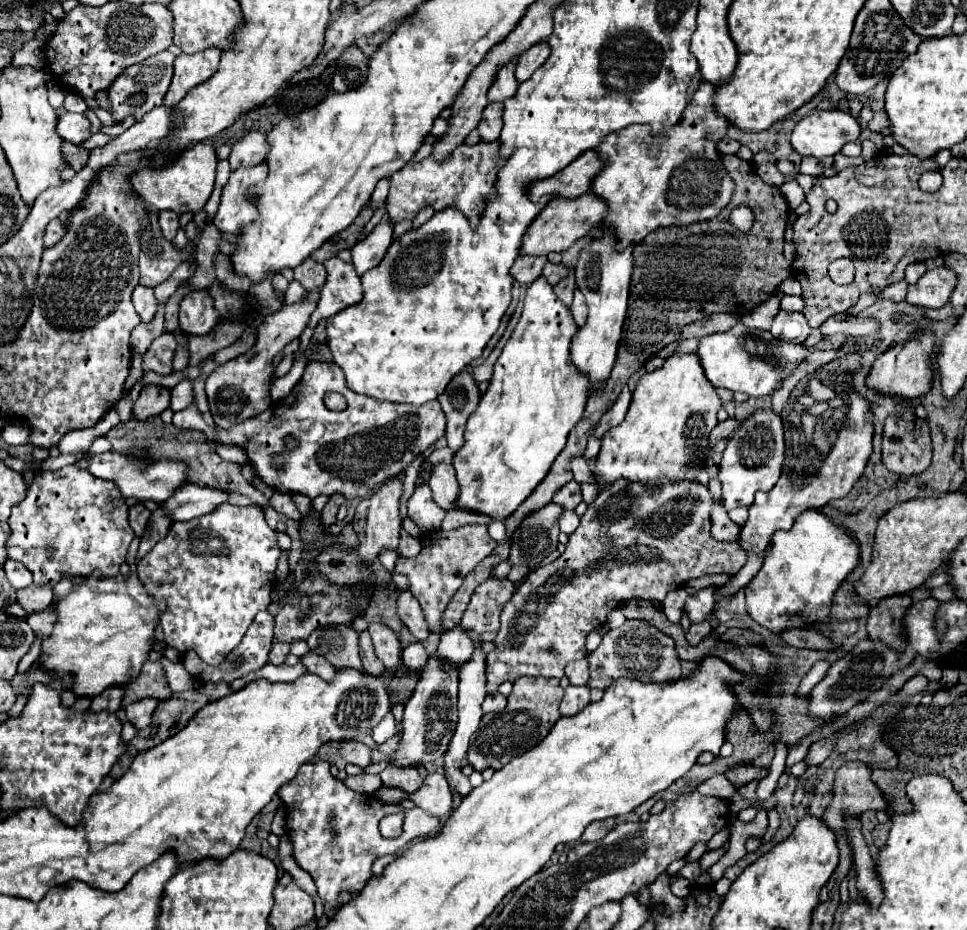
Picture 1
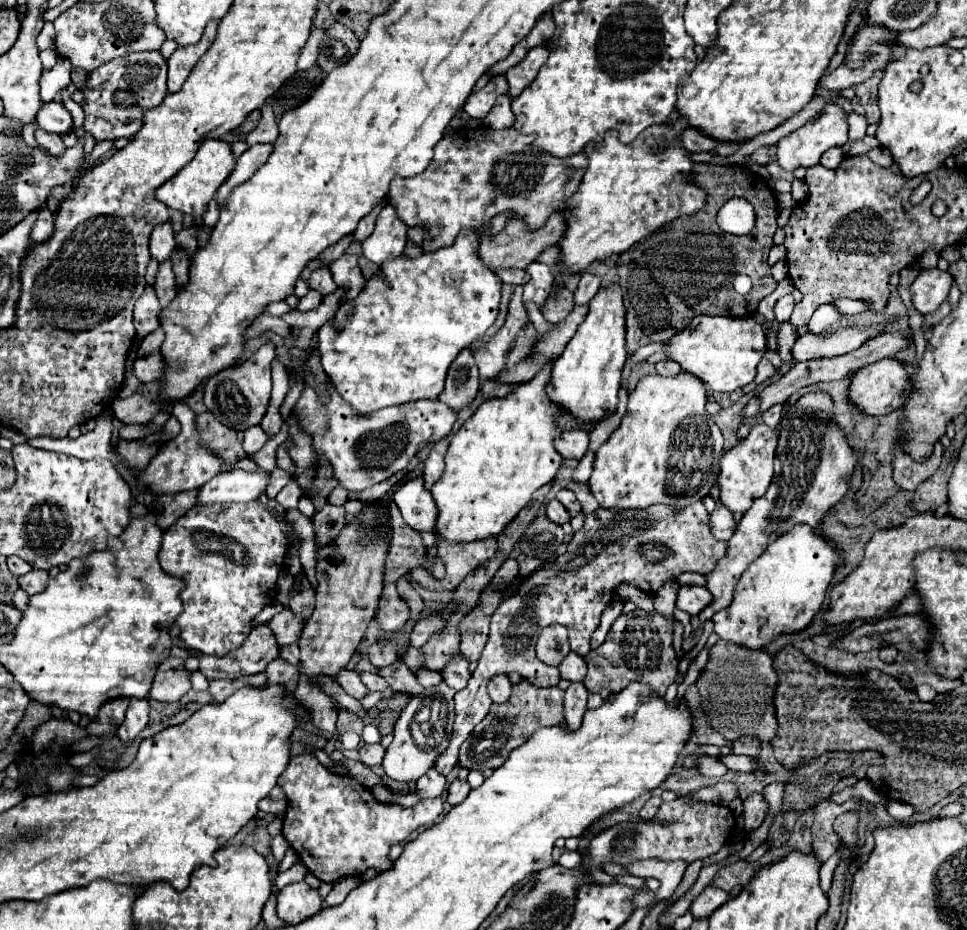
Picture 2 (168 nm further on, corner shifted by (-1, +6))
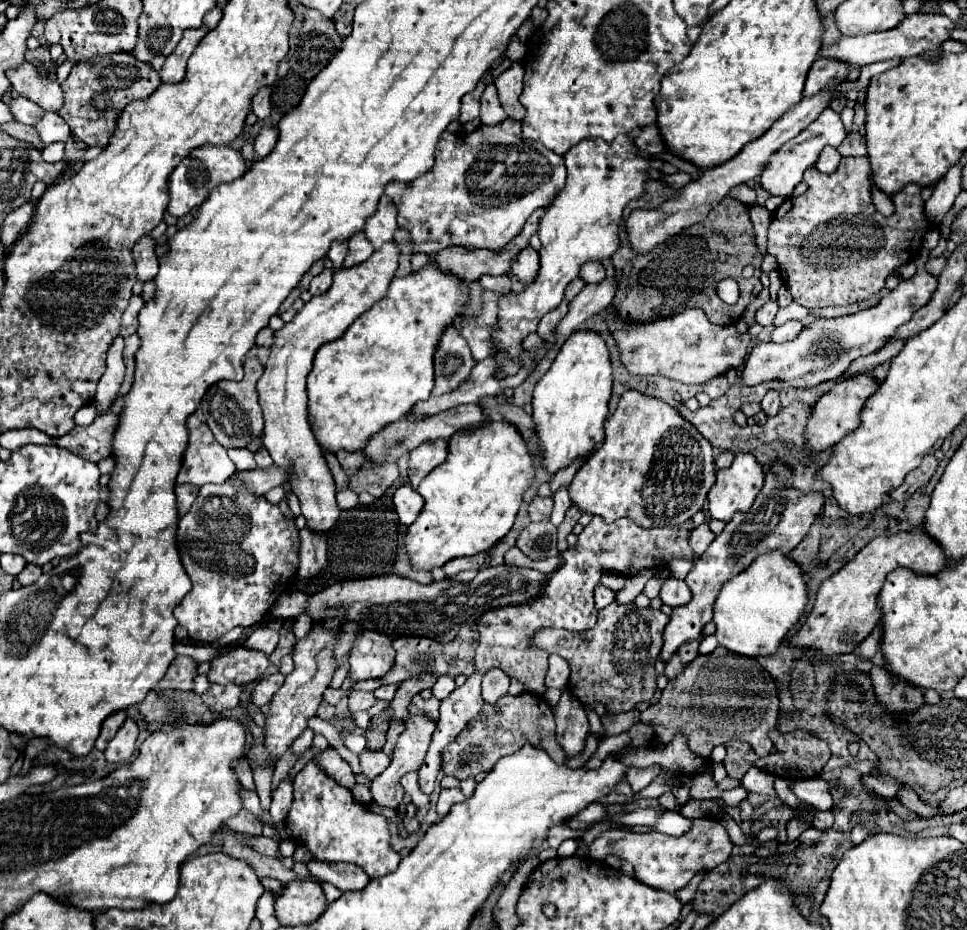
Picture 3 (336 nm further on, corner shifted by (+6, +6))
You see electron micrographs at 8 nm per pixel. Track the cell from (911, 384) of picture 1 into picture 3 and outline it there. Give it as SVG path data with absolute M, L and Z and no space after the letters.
M857 376L845 382L839 382L833 390L829 390L827 394L823 394L817 404L813 406L813 412L807 420L805 426L805 446L811 452L823 452L829 446L837 444L843 436L851 434L851 430L855 430L859 426L859 412L865 406L867 398L879 388L879 384L869 378L869 376Z

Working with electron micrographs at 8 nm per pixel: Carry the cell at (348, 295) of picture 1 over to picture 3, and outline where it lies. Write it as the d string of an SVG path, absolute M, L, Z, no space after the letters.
M355 232L355 236L351 236L347 240L347 246L349 246L349 254L345 258L345 266L347 268L367 260L375 252L375 248L371 248L371 242L365 238L363 232Z

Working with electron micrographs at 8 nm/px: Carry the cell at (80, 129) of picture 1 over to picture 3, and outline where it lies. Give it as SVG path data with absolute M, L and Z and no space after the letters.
M13 98L9 102L9 110L11 110L11 114L13 114L13 118L17 122L29 124L29 126L35 126L43 118L43 114L45 114L35 102L31 102L27 98Z

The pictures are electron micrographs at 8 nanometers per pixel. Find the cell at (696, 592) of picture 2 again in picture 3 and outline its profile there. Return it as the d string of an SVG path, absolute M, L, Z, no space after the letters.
M667 578L661 586L659 598L663 600L663 604L675 608L675 606L683 606L683 604L687 604L687 600L691 600L691 590L687 588L687 584L683 580Z

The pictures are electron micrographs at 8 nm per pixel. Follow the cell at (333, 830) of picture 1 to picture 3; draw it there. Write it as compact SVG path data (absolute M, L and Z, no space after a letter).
M315 760L307 762L305 768L295 776L293 797L287 826L295 842L307 846L313 858L325 862L353 862L361 866L369 878L381 878L399 866L401 856L389 846L387 820L355 802L351 792L327 776Z

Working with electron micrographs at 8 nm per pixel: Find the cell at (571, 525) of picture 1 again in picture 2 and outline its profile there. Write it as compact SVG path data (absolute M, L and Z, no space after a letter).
M552 498L552 500L546 504L546 516L548 516L552 522L556 522L556 524L564 524L564 522L570 520L568 510L566 510L556 498Z

